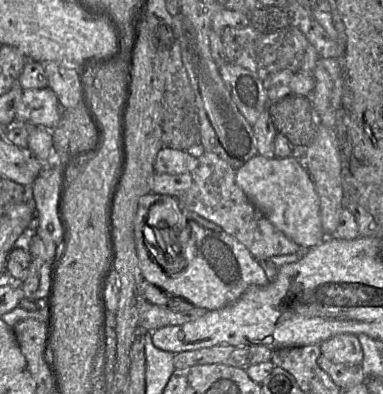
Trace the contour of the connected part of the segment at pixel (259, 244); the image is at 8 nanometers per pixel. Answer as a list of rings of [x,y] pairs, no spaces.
[[[192,151],[198,152],[198,161],[199,164],[197,168],[191,172],[178,174],[178,175],[169,175],[169,174],[161,174],[161,173],[154,173],[151,181],[151,192],[160,194],[160,195],[167,195],[176,198],[178,203],[183,204],[186,208],[191,210],[192,212],[197,213],[201,217],[215,223],[216,225],[220,226],[226,233],[230,234],[231,236],[235,237],[239,242],[241,242],[257,259],[259,262],[263,259],[276,256],[276,255],[286,255],[286,254],[293,254],[299,251],[299,246],[290,238],[288,238],[283,232],[277,229],[268,219],[267,217],[248,199],[242,189],[236,183],[236,170],[234,170],[226,161],[221,159],[217,154],[212,152],[206,151]]]

